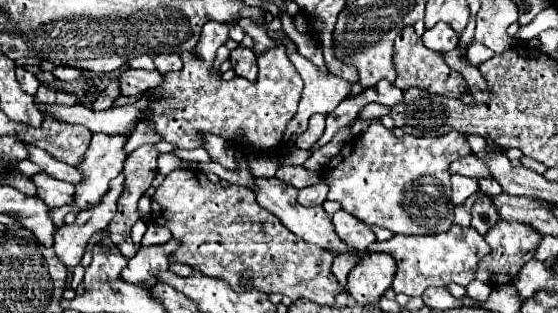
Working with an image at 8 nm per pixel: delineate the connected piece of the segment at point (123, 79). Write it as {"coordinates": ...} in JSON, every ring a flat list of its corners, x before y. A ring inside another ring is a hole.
{"coordinates":[[125,70,119,76,119,88,121,96,139,96,139,92,145,92,145,88,155,88,161,84,161,74,157,70,145,72,145,70]]}

